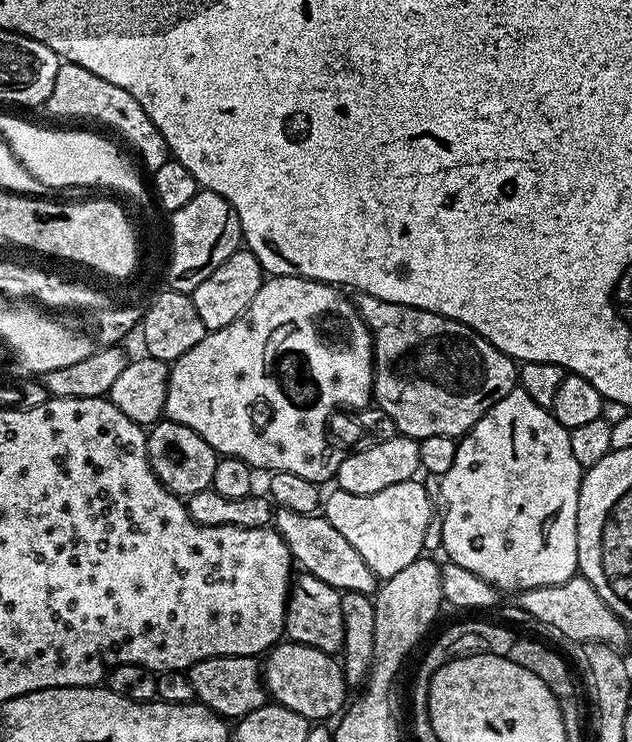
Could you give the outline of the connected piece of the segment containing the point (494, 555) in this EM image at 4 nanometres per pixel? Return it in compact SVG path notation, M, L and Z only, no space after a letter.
M517 386L494 406L490 406L490 410L486 410L486 414L482 414L480 421L470 431L459 437L454 454L454 463L450 466L450 470L446 470L446 474L439 477L438 480L440 496L444 499L444 509L442 509L444 518L442 542L444 547L442 552L443 555L448 555L447 559L451 563L466 566L466 570L470 570L470 574L478 574L478 578L482 578L487 584L492 584L501 593L512 592L511 594L519 594L527 588L561 584L577 575L576 519L578 518L578 494L580 493L582 469L570 450L568 433L569 429L563 428L549 409L538 406L538 402L534 402L534 398L530 398L530 394L526 394L523 388Z

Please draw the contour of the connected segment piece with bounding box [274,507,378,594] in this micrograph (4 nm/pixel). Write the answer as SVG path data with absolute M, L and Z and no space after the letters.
M277 507L274 512L274 527L286 542L293 561L299 567L301 564L304 567L301 569L307 575L326 582L326 586L335 588L341 593L372 594L377 591L378 577L374 574L374 570L370 570L366 562L362 562L362 554L358 554L358 550L354 550L354 546L350 546L350 542L346 542L346 538L342 538L342 534L338 534L334 526L330 526L324 515L303 516L294 510Z

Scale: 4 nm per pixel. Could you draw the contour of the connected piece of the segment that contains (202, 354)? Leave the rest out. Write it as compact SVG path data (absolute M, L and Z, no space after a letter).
M237 320L230 322L230 326L222 326L219 332L208 332L204 340L198 342L196 348L186 350L186 354L179 356L171 365L168 373L168 393L164 403L164 416L182 426L190 426L190 430L194 430L202 436L207 444L211 444L217 454L236 456L239 460L248 463L254 470L268 468L269 473L280 472L280 372L276 370L276 358Z

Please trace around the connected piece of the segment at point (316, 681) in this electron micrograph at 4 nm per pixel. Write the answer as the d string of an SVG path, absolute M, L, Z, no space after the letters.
M281 642L267 653L266 659L262 664L262 675L267 695L275 703L307 716L312 722L327 721L324 720L327 716L335 717L345 707L344 670L337 661L336 664L332 661L335 659L329 653L314 650L305 644Z

